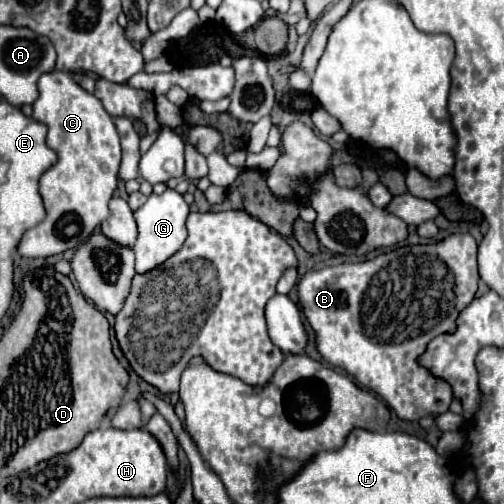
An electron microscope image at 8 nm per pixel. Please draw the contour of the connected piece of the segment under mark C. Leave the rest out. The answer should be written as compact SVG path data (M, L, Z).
M52 71L52 73L42 75L38 79L38 91L40 91L40 97L32 105L34 107L32 117L48 125L46 143L58 153L58 163L50 167L40 179L40 193L42 193L44 207L46 207L46 219L38 223L36 227L32 227L30 231L26 231L26 235L22 237L22 243L18 245L18 253L22 257L50 257L50 255L58 255L68 249L80 247L96 231L96 227L102 225L106 215L110 215L108 201L112 199L116 191L118 169L120 169L120 159L122 159L120 137L114 125L114 119L106 113L100 99L84 91L72 79L70 73Z

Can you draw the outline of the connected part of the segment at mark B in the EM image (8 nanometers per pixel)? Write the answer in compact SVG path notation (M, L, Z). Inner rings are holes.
M460 233L446 237L442 243L406 245L364 263L342 263L306 273L298 281L298 297L308 323L316 331L318 351L328 363L346 369L360 385L378 393L400 419L416 421L422 419L418 415L446 413L452 403L450 385L434 379L416 363L416 357L426 349L430 339L454 331L454 319L462 307L474 299L478 291L476 255L478 245L474 237L470 233Z

